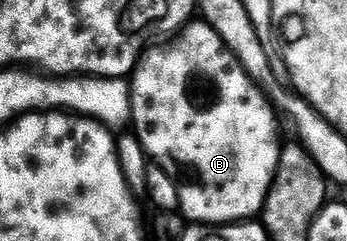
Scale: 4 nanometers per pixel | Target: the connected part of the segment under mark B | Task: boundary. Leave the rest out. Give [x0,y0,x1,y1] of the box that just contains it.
[131,21,283,225]

